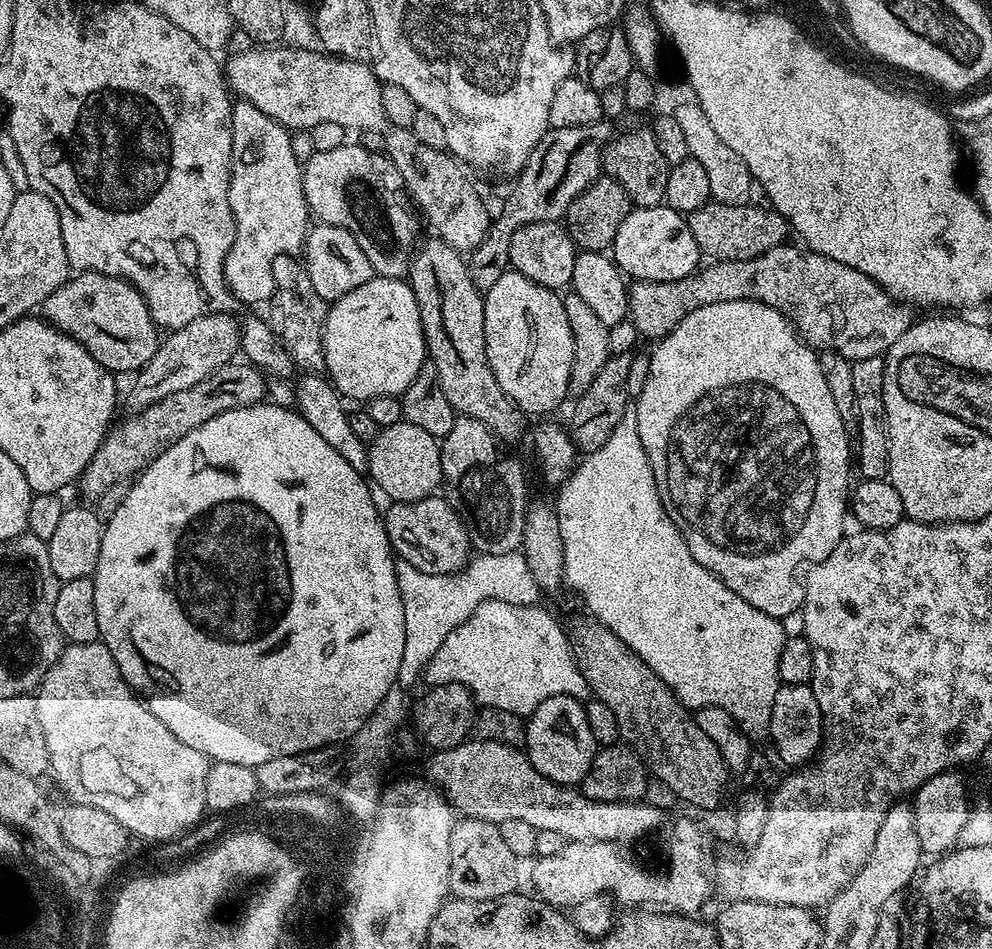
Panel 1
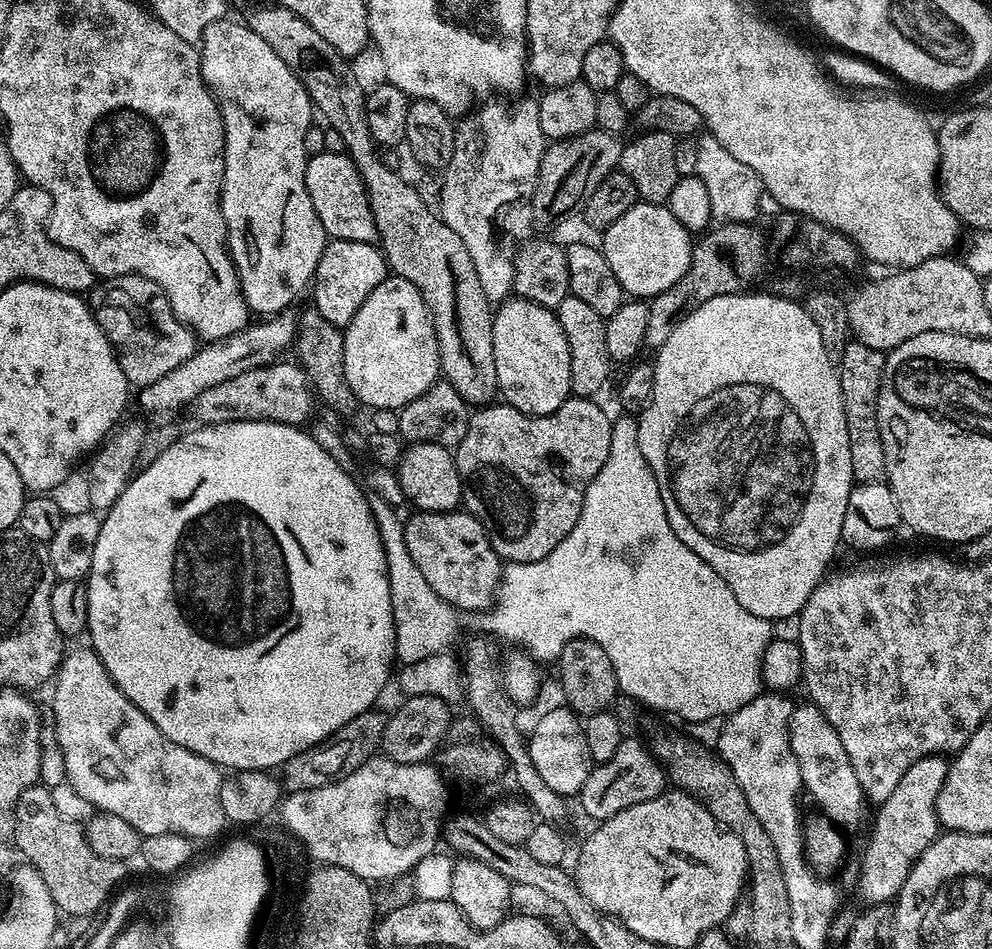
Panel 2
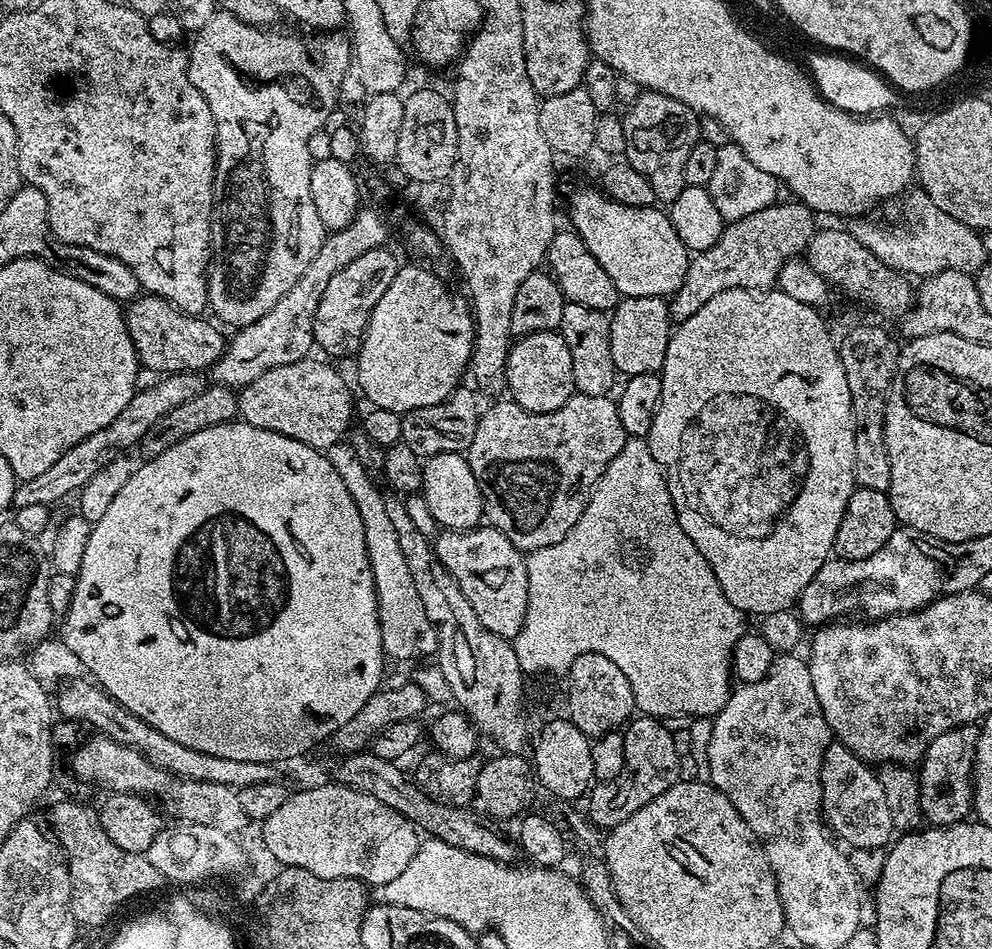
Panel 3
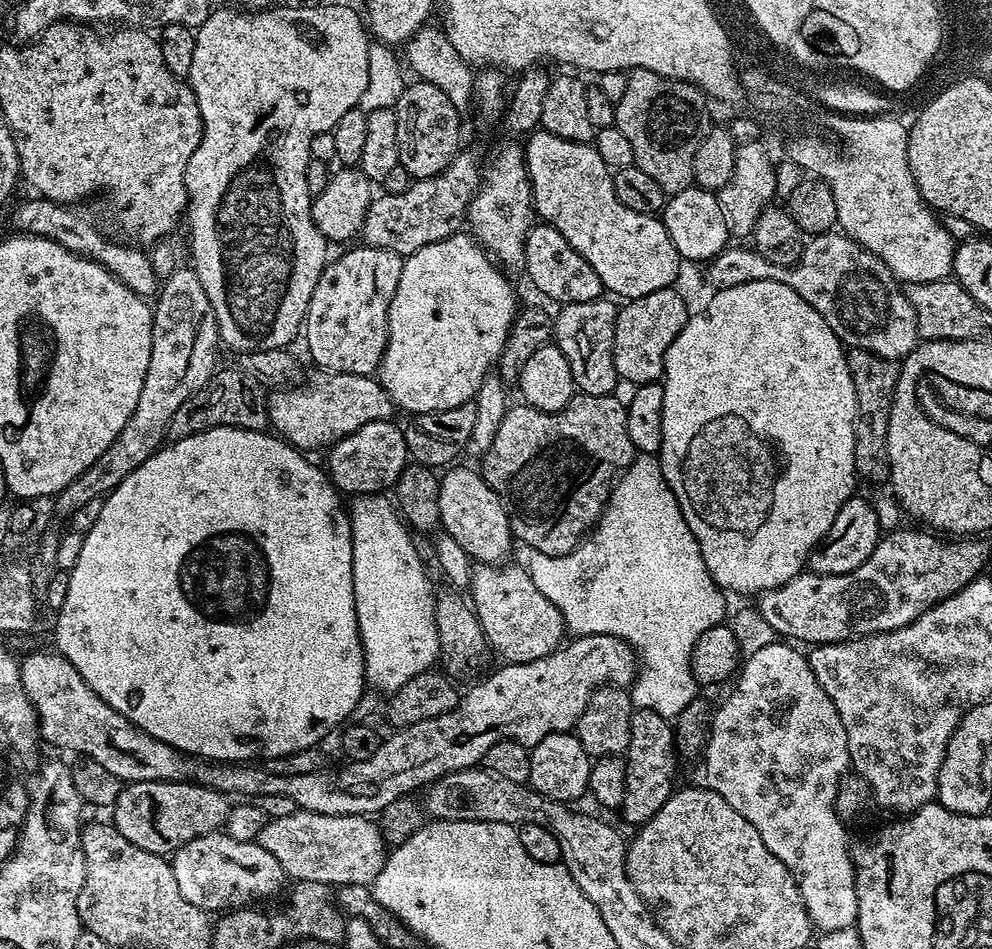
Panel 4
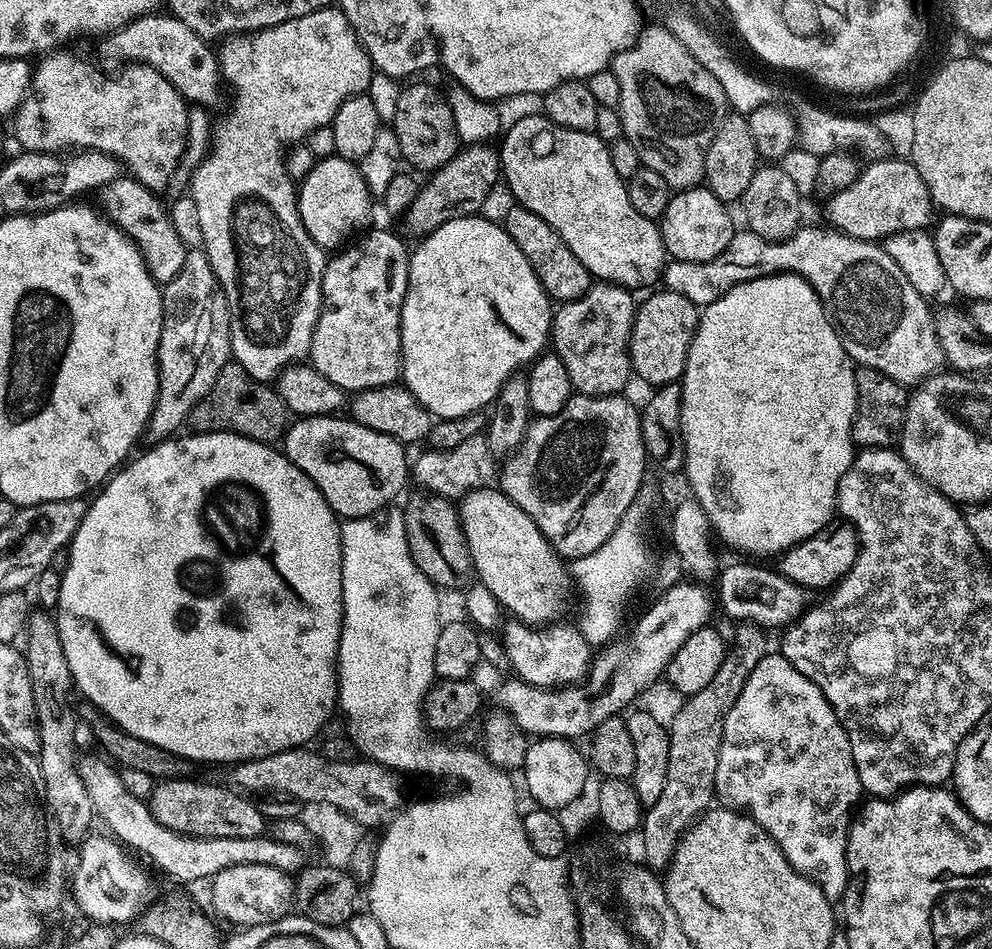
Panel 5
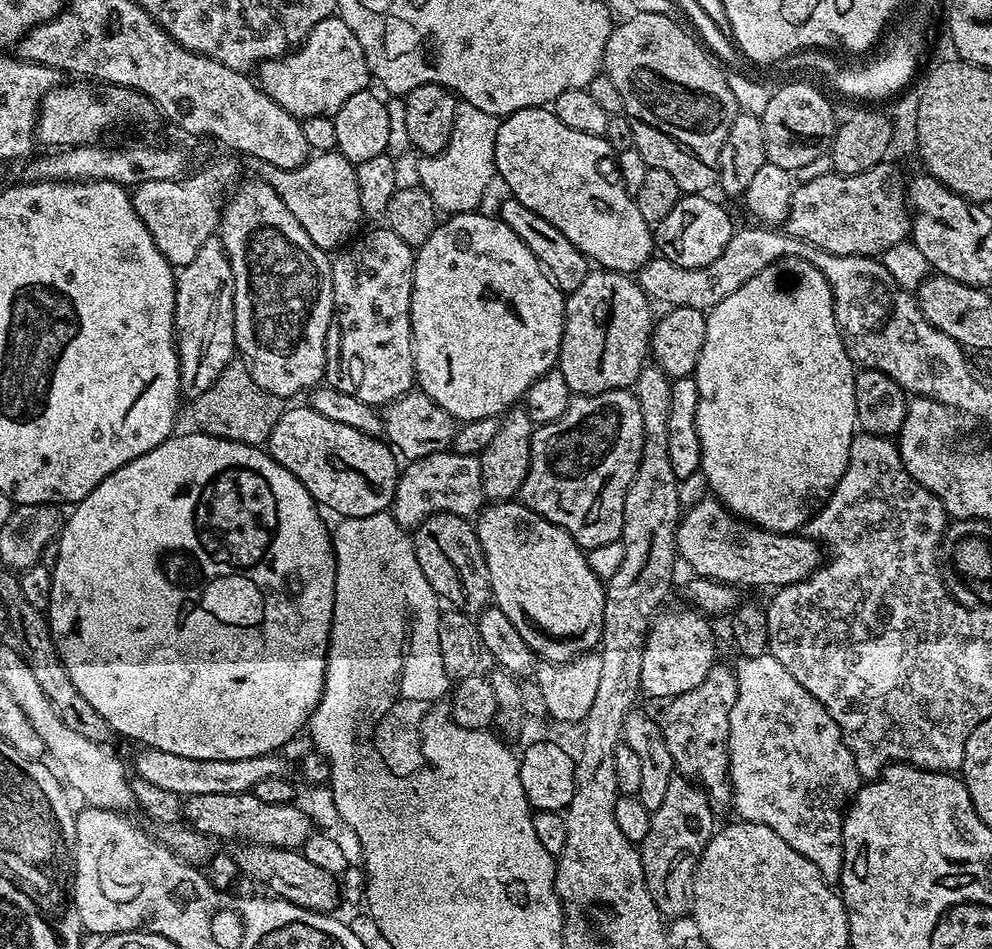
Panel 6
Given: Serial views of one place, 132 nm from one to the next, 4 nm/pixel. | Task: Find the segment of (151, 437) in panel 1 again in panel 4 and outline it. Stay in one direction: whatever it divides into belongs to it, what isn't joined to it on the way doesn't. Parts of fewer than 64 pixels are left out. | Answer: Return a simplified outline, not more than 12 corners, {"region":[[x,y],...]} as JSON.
{"region":[[329,372],[268,396],[269,425],[323,449],[393,419],[375,375]]}

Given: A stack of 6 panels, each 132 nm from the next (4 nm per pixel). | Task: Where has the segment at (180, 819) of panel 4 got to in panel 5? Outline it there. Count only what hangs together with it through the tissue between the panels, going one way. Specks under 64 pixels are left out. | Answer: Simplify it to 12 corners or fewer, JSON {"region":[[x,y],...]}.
{"region":[[196,778],[159,781],[162,826],[183,836],[254,838],[255,799]]}

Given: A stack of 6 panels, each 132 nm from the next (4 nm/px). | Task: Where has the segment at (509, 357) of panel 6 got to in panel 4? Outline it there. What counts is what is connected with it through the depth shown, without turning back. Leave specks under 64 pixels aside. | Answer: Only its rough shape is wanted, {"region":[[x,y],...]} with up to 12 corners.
{"region":[[468,234],[422,246],[380,384],[408,414],[475,401],[516,292]]}

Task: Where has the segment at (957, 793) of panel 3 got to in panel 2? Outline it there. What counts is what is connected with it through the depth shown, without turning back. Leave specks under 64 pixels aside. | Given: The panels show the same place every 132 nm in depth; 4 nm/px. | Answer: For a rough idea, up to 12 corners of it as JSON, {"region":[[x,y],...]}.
{"region":[[943,755],[918,758],[875,809],[858,890],[895,901],[941,831]]}

